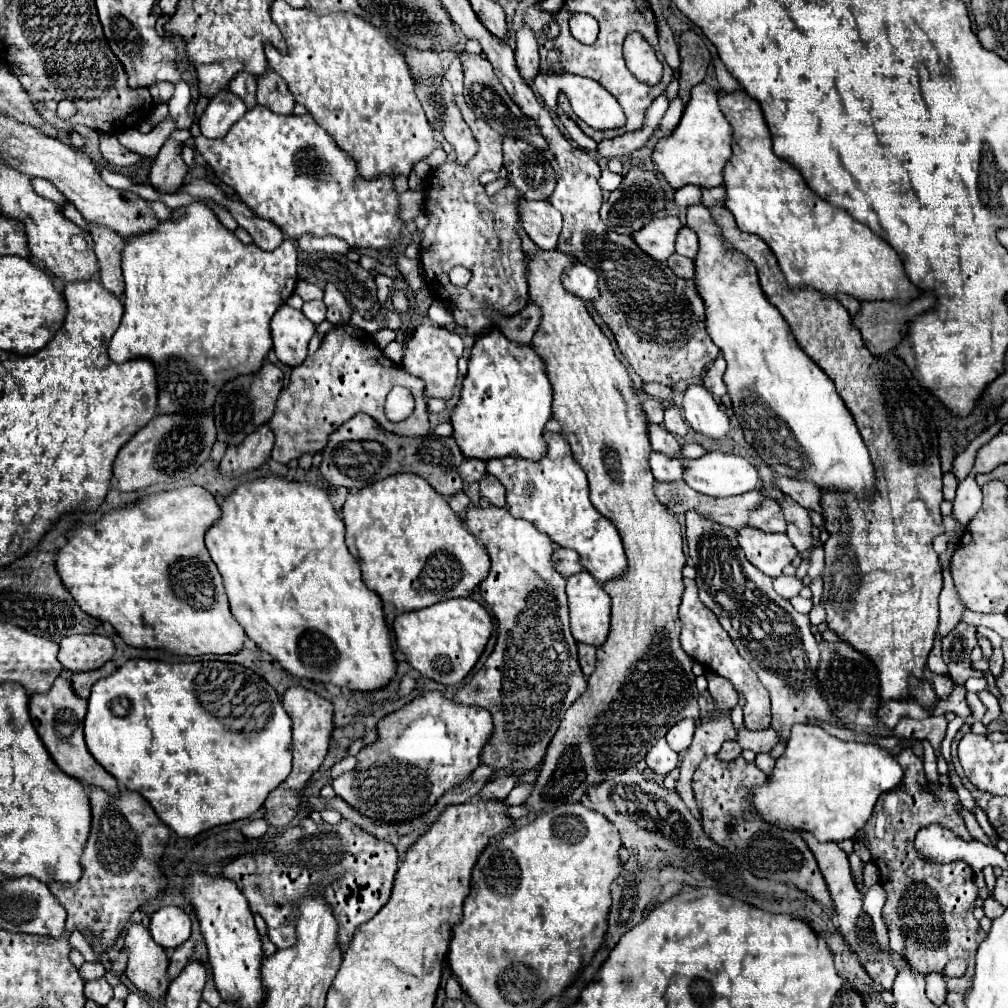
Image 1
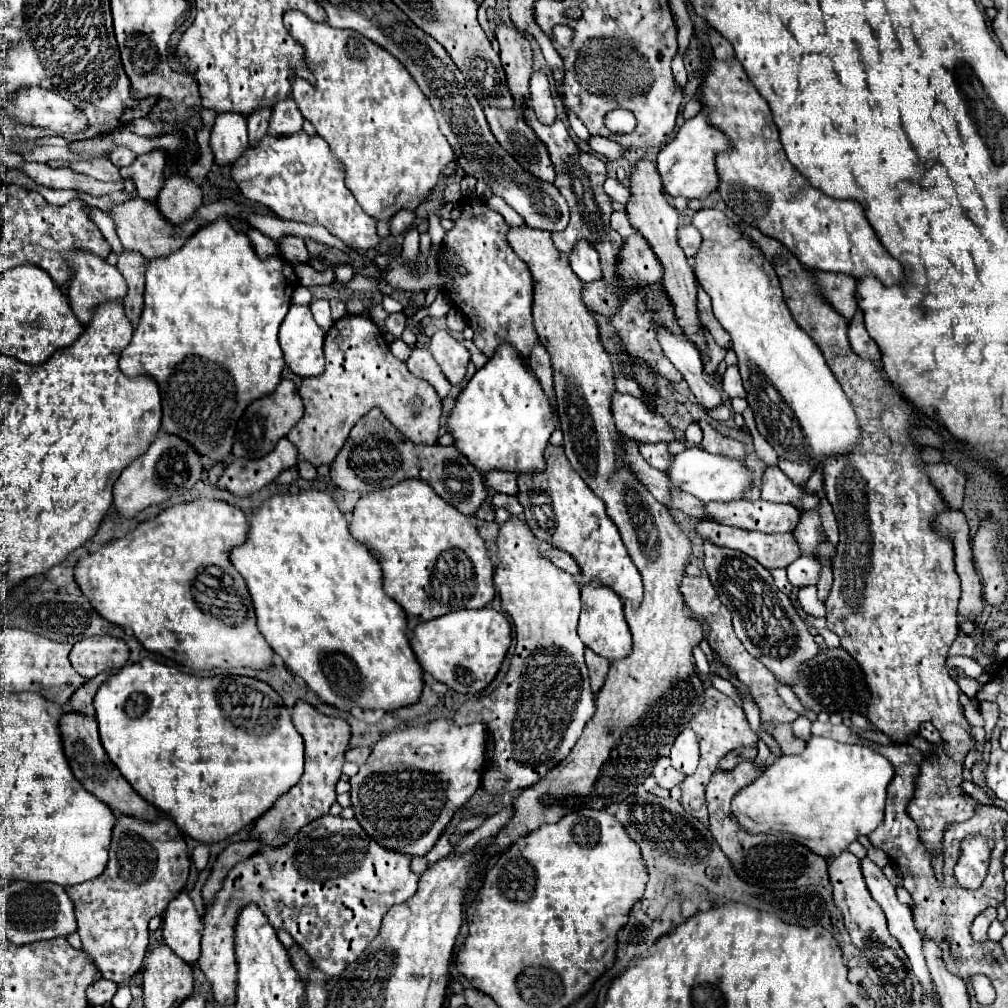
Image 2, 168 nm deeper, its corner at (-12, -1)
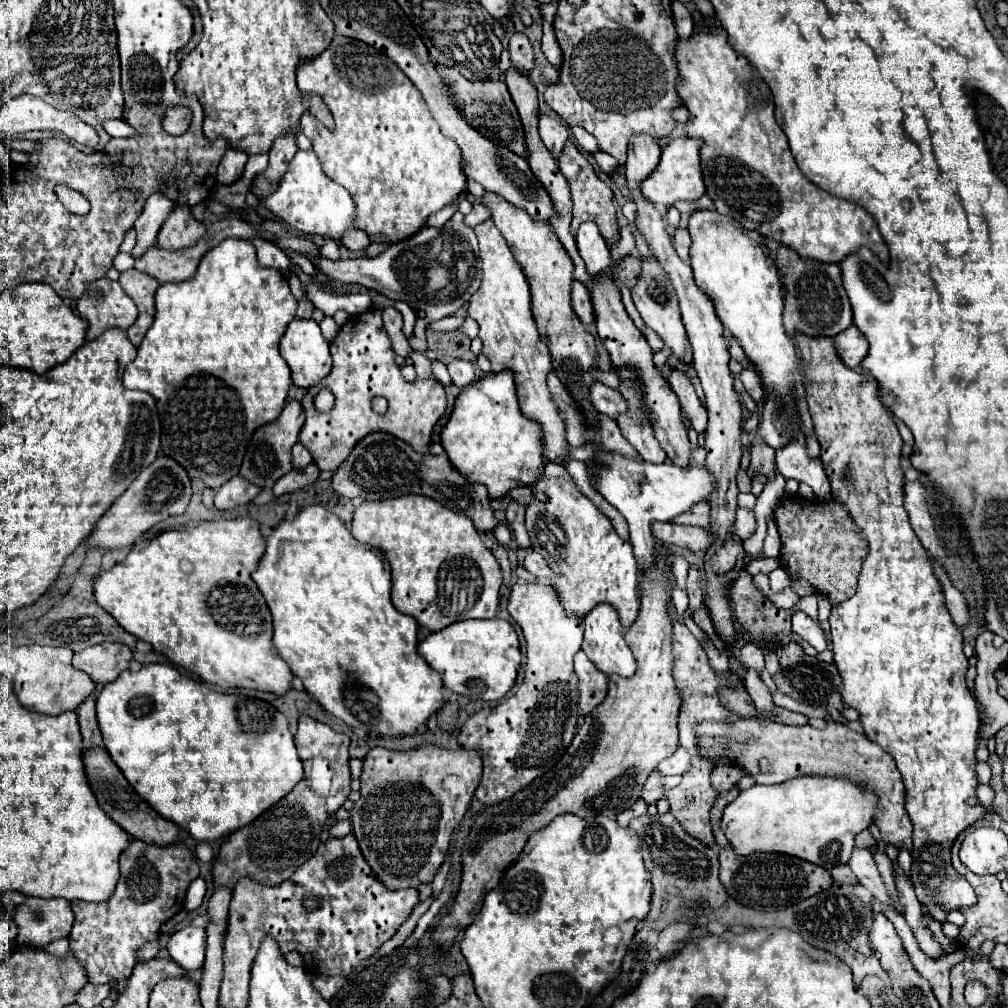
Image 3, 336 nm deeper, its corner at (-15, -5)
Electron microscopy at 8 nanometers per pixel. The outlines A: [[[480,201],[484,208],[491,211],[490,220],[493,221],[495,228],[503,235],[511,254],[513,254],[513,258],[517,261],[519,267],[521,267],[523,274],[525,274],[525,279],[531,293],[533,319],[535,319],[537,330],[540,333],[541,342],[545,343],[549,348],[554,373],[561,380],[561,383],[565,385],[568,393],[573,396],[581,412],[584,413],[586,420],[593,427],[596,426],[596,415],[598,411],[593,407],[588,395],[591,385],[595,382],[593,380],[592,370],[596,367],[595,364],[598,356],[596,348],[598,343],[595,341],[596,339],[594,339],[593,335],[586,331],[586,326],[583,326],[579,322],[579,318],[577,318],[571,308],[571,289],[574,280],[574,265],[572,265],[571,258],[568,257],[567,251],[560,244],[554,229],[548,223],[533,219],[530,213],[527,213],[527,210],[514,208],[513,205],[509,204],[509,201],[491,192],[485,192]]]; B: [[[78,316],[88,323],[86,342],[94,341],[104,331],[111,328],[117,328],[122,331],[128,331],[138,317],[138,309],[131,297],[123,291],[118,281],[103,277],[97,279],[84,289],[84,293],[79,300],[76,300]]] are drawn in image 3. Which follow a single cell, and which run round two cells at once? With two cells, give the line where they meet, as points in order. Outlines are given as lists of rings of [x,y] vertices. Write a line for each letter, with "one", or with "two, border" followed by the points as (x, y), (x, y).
A: one
B: one

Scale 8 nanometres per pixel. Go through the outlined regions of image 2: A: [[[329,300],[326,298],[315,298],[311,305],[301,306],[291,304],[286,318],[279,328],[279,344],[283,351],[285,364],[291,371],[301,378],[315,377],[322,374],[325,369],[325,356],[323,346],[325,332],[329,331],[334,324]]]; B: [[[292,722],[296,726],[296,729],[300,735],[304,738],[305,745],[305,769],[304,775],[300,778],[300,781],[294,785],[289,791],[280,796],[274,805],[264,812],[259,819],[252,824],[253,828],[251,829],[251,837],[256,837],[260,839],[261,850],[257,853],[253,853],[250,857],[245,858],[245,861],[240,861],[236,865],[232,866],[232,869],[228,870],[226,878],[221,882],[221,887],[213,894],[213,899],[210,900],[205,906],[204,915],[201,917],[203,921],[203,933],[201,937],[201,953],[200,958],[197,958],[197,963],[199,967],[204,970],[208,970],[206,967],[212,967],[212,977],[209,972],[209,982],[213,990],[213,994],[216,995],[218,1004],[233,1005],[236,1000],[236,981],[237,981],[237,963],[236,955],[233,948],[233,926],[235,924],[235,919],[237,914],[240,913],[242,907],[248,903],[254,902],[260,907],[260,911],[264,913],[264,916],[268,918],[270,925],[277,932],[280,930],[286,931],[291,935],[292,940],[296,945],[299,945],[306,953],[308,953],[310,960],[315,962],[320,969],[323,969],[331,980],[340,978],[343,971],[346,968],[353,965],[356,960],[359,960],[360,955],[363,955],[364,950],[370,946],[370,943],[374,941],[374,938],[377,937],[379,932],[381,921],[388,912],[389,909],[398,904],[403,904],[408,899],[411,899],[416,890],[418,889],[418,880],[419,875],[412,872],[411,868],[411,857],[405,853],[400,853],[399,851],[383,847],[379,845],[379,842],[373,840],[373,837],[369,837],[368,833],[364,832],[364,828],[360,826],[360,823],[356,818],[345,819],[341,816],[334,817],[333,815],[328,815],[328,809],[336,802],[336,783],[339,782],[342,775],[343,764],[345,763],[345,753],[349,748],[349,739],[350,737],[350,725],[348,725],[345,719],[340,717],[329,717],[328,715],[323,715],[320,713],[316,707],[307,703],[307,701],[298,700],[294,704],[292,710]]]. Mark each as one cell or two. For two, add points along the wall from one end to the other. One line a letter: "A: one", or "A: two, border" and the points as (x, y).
A: two, border (309, 305), (313, 320), (324, 332)
B: two, border (327, 815), (324, 814), (311, 820), (283, 844), (261, 849)

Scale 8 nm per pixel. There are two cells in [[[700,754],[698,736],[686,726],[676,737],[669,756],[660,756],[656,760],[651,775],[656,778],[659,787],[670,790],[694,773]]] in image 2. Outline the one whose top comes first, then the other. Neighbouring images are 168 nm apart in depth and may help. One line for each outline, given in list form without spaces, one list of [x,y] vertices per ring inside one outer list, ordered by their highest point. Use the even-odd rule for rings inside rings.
[[[686,726],[676,737],[670,751],[672,766],[690,776],[697,768],[700,754],[698,736],[693,729]]]
[[[660,756],[654,764],[651,775],[656,778],[659,787],[669,790],[681,784],[687,776],[672,766],[670,756]]]

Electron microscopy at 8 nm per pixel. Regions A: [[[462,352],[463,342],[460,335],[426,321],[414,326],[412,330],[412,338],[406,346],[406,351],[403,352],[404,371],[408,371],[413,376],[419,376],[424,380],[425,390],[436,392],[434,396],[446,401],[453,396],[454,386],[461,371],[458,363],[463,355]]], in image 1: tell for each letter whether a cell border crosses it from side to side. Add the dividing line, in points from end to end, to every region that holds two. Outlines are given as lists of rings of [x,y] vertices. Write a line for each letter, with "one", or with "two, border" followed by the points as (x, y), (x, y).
A: one

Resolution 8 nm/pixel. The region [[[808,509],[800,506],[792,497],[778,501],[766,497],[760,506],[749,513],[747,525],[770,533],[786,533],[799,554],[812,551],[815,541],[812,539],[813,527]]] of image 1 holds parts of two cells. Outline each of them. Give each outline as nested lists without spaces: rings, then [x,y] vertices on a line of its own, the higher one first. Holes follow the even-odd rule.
[[[792,497],[780,498],[778,500],[782,508],[784,517],[787,522],[786,534],[791,540],[792,545],[797,548],[799,554],[812,551],[815,541],[812,539],[811,528],[813,527],[810,521],[808,509],[800,506]]]
[[[766,497],[760,506],[749,513],[747,525],[757,530],[770,533],[785,533],[787,522],[784,517],[780,503]]]

